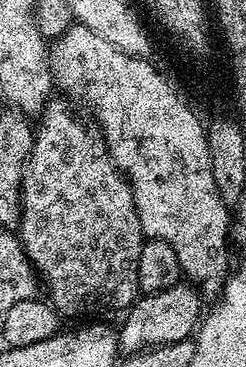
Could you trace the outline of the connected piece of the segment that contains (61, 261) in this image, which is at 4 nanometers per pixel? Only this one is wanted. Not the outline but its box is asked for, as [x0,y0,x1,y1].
[21,102,147,318]

